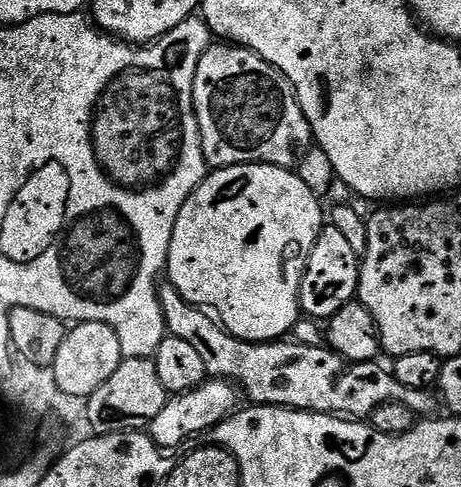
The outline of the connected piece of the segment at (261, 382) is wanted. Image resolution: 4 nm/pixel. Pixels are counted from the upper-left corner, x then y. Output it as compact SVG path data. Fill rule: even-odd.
M161 284L158 289L160 306L164 316L165 330L178 339L186 339L198 356L202 358L204 372L209 378L223 379L235 383L249 397L252 405L280 405L283 409L302 409L306 413L330 413L349 419L371 418L373 411L382 403L397 401L406 403L410 411L421 418L428 419L437 412L438 397L432 389L411 389L398 383L395 372L379 369L376 361L348 361L338 356L333 349L320 345L295 345L292 339L281 339L261 343L259 341L243 341L232 336L215 316L209 315L203 308L191 305L173 285Z

